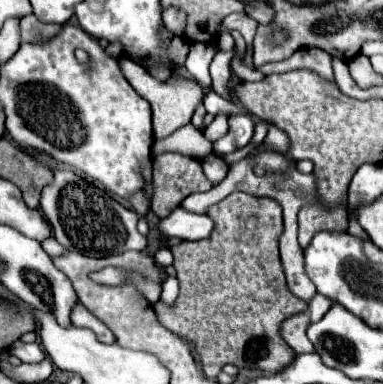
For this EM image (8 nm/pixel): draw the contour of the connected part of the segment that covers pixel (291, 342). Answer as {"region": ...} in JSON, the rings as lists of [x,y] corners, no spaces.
{"region":[[[308,312],[302,314],[294,314],[290,318],[286,318],[280,324],[280,336],[282,340],[296,352],[296,354],[312,354],[314,346],[312,342],[306,338],[306,328],[310,324]]]}

